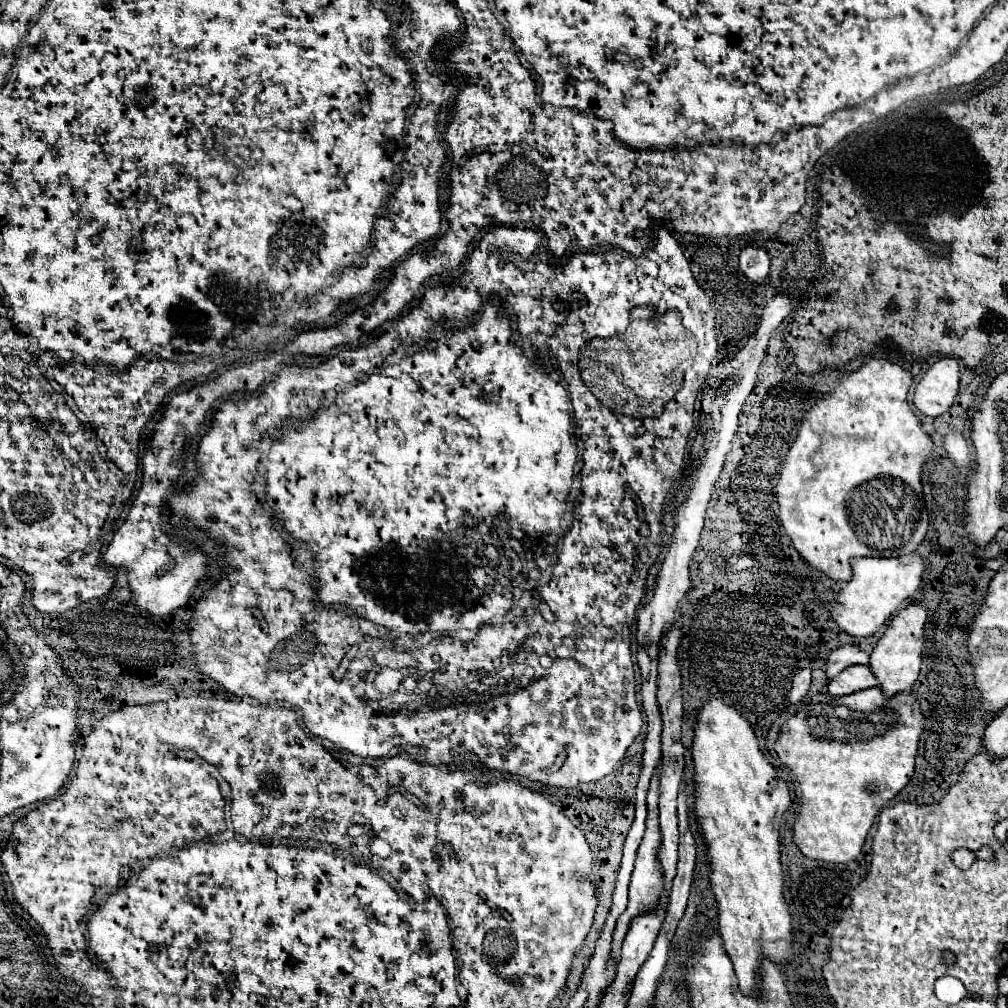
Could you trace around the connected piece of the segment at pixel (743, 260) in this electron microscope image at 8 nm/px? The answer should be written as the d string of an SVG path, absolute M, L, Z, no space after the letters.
M745 247L739 257L741 273L751 283L765 283L769 275L769 255L761 247Z

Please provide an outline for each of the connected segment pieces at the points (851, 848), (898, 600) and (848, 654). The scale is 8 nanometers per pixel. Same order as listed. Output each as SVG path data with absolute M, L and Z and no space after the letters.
M871 687L871 689L857 691L857 693L843 695L843 697L831 697L827 693L817 693L809 701L805 701L803 709L799 713L795 713L781 727L777 743L775 743L775 751L777 751L779 759L781 759L781 763L795 773L795 777L799 781L799 787L801 787L801 811L799 811L799 817L797 817L797 821L793 825L793 841L795 841L795 845L801 849L801 853L805 857L819 859L819 861L829 861L829 863L849 863L849 861L859 857L859 853L863 849L863 841L865 841L875 817L881 813L881 807L885 807L885 803L889 799L893 799L909 783L909 779L913 777L915 757L917 757L919 739L921 739L923 731L925 731L925 715L923 715L915 695L911 695L911 693L897 693L895 697L885 697L879 687Z
M907 553L899 557L859 557L851 561L851 565L853 577L839 591L829 611L837 625L855 637L867 637L881 631L889 619L897 615L903 603L919 589L925 571L925 561L919 553Z
M849 643L845 647L839 647L835 651L831 651L827 655L827 665L825 665L825 673L827 673L827 679L833 679L835 675L839 675L845 667L849 665L857 665L857 663L863 663L863 665L869 665L869 655L855 643Z

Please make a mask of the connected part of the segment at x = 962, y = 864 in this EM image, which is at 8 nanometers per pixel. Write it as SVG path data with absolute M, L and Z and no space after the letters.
M960 847L951 856L953 863L959 869L967 870L977 858L975 851Z

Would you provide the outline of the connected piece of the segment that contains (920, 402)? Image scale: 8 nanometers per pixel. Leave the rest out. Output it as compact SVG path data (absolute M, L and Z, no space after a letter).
M939 359L937 363L933 363L915 387L915 407L931 417L947 413L955 403L955 397L959 395L959 377L959 361Z

